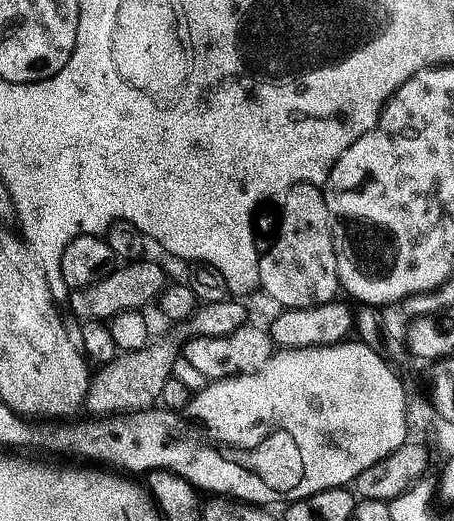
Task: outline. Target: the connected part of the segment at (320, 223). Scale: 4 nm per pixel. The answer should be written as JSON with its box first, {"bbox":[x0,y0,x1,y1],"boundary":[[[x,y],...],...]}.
{"bbox":[258,185,339,309],"boundary":[[[294,185],[281,198],[282,222],[278,225],[278,238],[270,245],[267,253],[258,259],[258,284],[276,304],[288,309],[314,309],[318,305],[329,305],[339,296],[338,283],[339,250],[334,250],[334,233],[330,230],[332,218],[328,211],[325,192],[316,185]]]}

